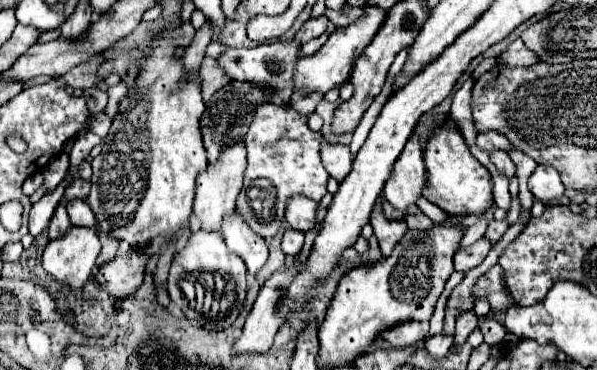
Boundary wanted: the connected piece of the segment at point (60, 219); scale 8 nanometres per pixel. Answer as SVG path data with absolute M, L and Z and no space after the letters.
M60 202L58 208L54 210L52 220L50 220L48 234L50 234L52 240L56 240L56 238L60 238L68 228L70 228L70 220L68 220L68 214L66 214L66 208L64 208L64 202Z

